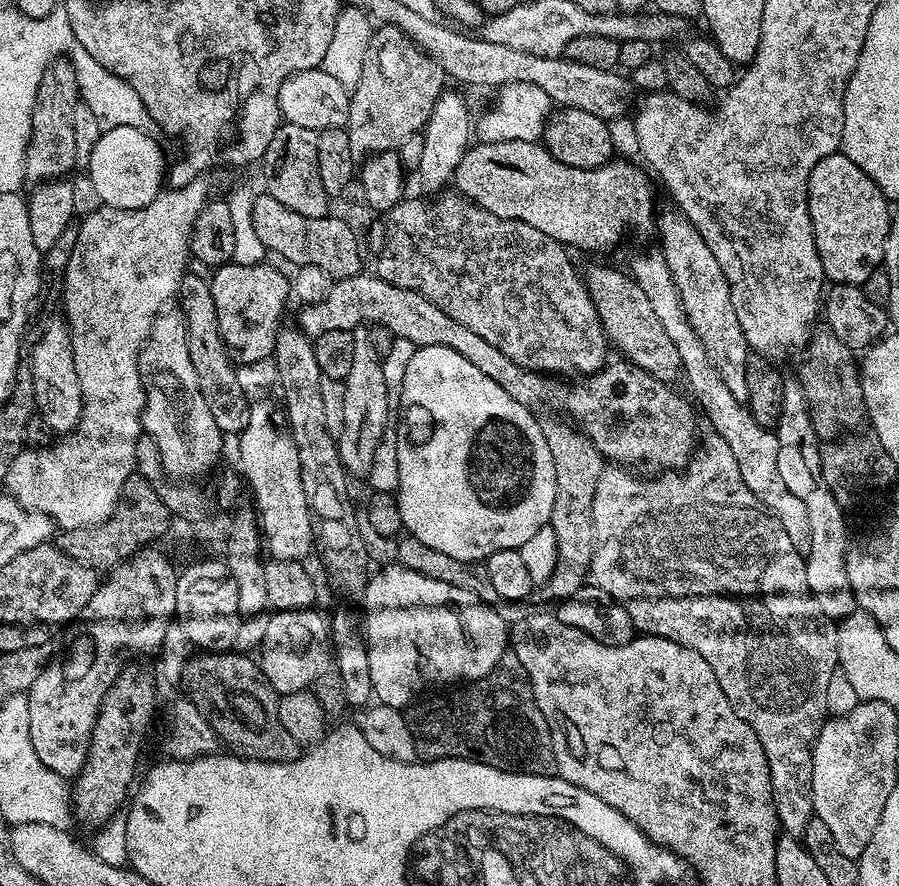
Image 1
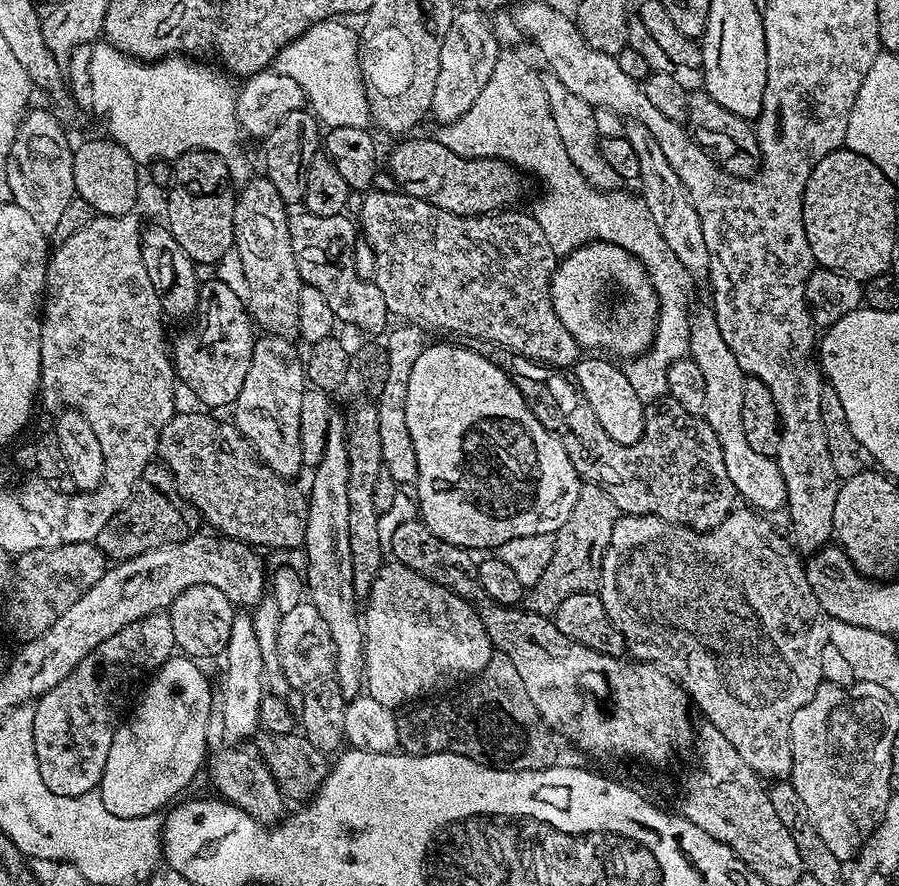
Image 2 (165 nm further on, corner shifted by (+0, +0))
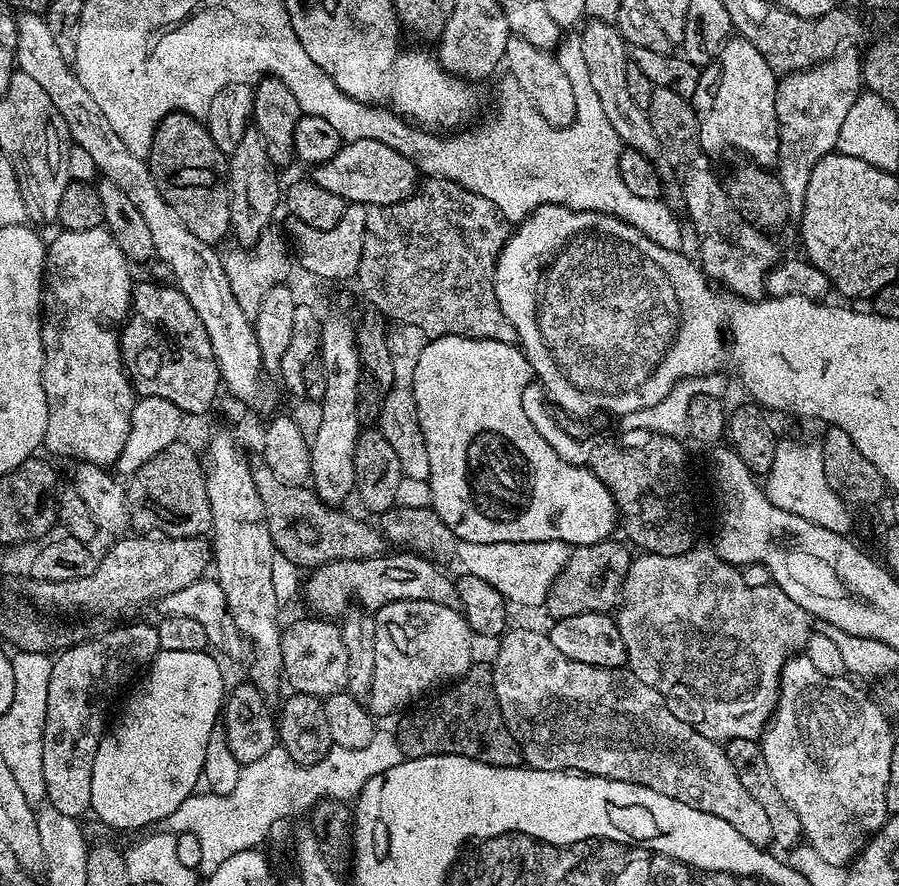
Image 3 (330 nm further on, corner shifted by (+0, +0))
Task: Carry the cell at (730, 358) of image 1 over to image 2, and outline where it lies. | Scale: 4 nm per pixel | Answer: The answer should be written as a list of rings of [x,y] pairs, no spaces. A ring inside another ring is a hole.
[[[635,122],[625,123],[624,136],[630,142],[630,146],[634,146],[634,155],[638,157],[640,167],[638,195],[650,210],[654,226],[658,226],[662,238],[666,238],[666,246],[674,250],[674,258],[678,258],[678,262],[682,262],[682,266],[686,266],[692,276],[707,277],[712,255],[706,246],[706,234],[702,234],[702,222],[698,218],[698,210],[694,210],[686,186],[682,186],[682,178],[678,178],[678,170],[670,166],[662,146],[658,146],[658,138],[654,138],[654,134],[646,130],[646,126]]]

